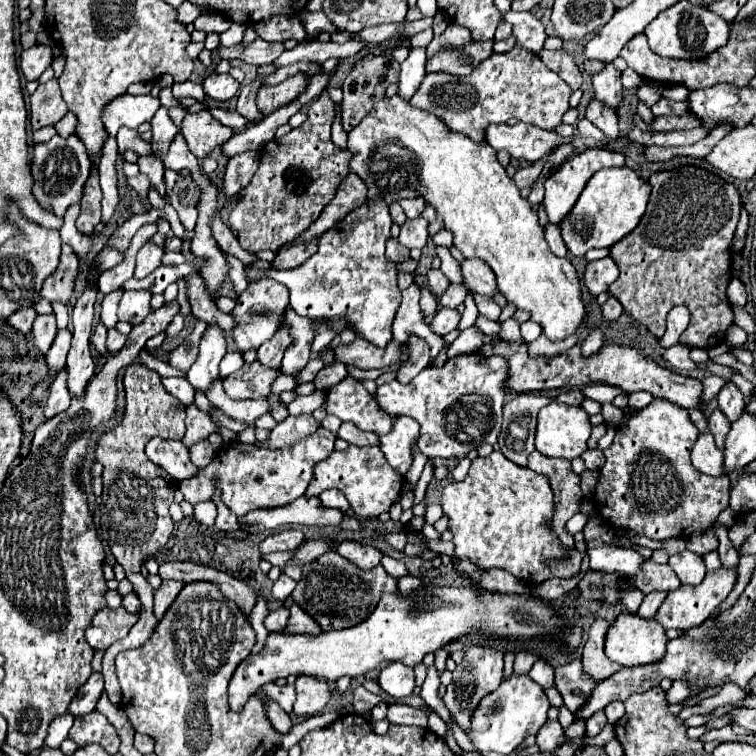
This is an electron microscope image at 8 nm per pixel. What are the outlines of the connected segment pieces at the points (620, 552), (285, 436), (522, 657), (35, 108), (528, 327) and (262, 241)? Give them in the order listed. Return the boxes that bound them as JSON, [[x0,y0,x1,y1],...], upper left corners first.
[[587,539,643,575],[256,415,319,449],[515,651,537,675],[31,79,67,131],[520,320,542,342],[229,89,349,253]]

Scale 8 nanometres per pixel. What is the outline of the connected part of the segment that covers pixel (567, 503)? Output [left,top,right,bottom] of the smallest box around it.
[529,453,581,547]

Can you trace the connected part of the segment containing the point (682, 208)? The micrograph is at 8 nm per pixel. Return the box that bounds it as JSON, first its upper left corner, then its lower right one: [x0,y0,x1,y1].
[607,167,741,349]

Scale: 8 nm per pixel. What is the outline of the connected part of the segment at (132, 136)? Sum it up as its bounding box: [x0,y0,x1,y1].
[117,127,153,155]

